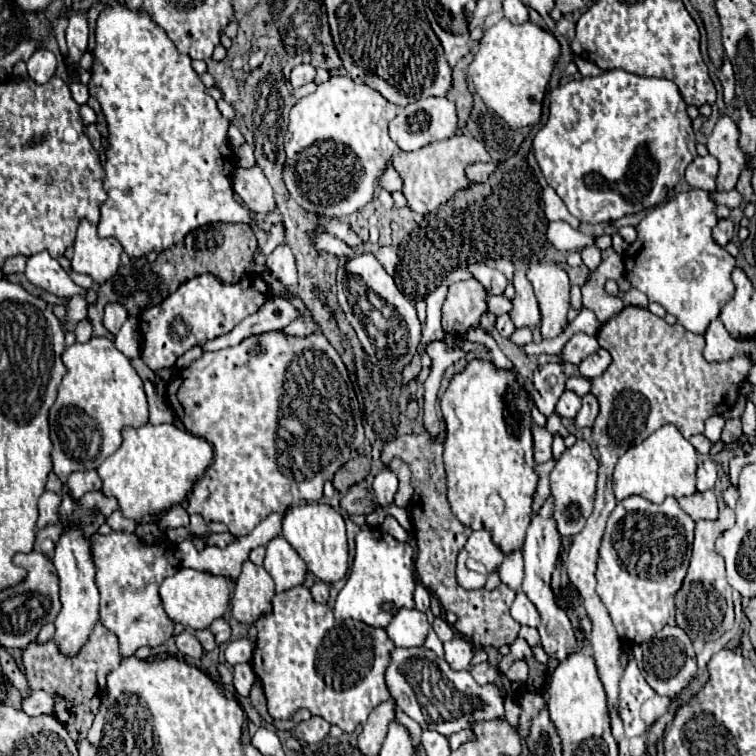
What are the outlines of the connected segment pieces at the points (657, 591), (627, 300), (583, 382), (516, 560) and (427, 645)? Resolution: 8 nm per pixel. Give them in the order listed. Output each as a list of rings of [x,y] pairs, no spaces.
[[[638,495],[620,501],[606,523],[606,533],[600,545],[598,569],[596,569],[596,591],[602,603],[608,607],[610,617],[616,625],[616,631],[626,645],[638,645],[648,641],[666,625],[674,625],[674,593],[678,593],[690,553],[692,553],[692,539],[694,539],[694,519],[686,515],[674,497],[668,497],[664,503],[656,505]]]
[[[630,289],[630,291],[626,291],[624,293],[624,305],[636,305],[636,307],[648,307],[648,297],[642,293],[642,291],[638,291],[638,289]]]
[[[568,377],[566,387],[572,389],[576,395],[586,395],[590,391],[590,381],[586,377]]]
[[[514,549],[512,553],[508,553],[500,565],[500,579],[512,587],[514,591],[520,589],[522,585],[522,577],[524,577],[524,567],[522,567],[522,551]]]
[[[430,629],[428,631],[428,635],[426,635],[426,639],[424,639],[424,645],[422,645],[424,649],[430,649],[430,651],[434,651],[434,653],[438,653],[438,657],[444,657],[444,651],[442,651],[442,641],[436,637],[436,633]]]

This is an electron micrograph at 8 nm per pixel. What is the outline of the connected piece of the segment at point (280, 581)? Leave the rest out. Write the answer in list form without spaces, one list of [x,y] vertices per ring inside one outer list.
[[[276,537],[274,541],[270,541],[270,545],[266,547],[264,567],[276,583],[276,593],[302,585],[306,577],[304,561],[284,537]]]

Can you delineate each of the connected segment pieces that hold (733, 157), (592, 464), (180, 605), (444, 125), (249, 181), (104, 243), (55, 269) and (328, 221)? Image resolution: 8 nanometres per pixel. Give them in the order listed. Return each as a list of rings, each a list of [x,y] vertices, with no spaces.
[[[722,115],[716,121],[716,127],[708,137],[706,147],[708,147],[708,153],[714,155],[720,163],[718,191],[734,189],[740,177],[740,171],[746,167],[746,155],[738,145],[738,127],[728,115]]]
[[[576,441],[572,449],[566,449],[550,473],[550,487],[554,495],[554,517],[558,523],[558,533],[562,537],[572,537],[582,531],[586,519],[594,509],[594,493],[598,479],[598,461],[592,455],[592,449],[586,441]]]
[[[180,569],[176,575],[168,577],[162,585],[160,585],[160,599],[164,605],[166,615],[174,621],[174,623],[182,623],[184,627],[190,627],[194,631],[198,629],[208,629],[210,623],[218,617],[224,615],[224,611],[228,609],[228,581],[224,577],[216,577],[204,571],[196,571],[196,569]]]
[[[428,97],[420,99],[416,103],[410,103],[398,111],[398,115],[390,123],[390,137],[396,141],[396,145],[402,151],[418,151],[420,147],[426,147],[434,141],[444,141],[452,137],[458,131],[456,123],[456,107],[446,97]]]
[[[254,165],[250,169],[236,167],[234,175],[232,175],[232,185],[250,211],[266,213],[266,211],[274,209],[272,187],[268,185],[268,179],[258,165]]]
[[[86,219],[80,221],[72,257],[74,271],[90,275],[96,283],[104,283],[118,271],[120,255],[122,245],[118,239],[100,239],[96,235],[96,225]]]
[[[46,251],[36,253],[28,259],[26,263],[26,271],[24,275],[28,277],[28,281],[36,287],[42,287],[58,297],[72,297],[76,293],[86,295],[86,289],[78,287],[68,273],[60,267],[60,263],[56,259],[52,259]]]
[[[320,217],[320,226],[324,225],[327,232],[337,236],[351,247],[363,246],[361,239],[353,232],[350,226],[336,219]]]

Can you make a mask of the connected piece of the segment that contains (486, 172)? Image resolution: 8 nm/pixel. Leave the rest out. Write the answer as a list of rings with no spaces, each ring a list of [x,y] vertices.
[[[474,163],[474,165],[470,165],[468,169],[466,169],[466,175],[468,175],[468,179],[470,181],[474,181],[474,183],[484,183],[484,181],[488,181],[488,177],[494,173],[494,169],[496,169],[498,165],[496,163]]]

